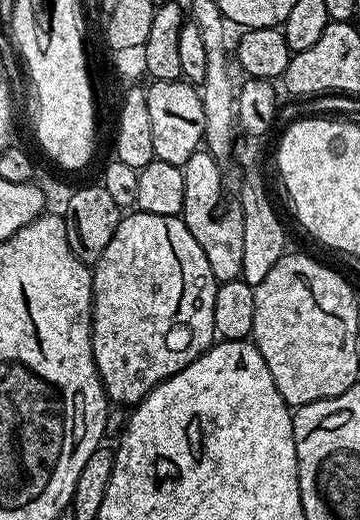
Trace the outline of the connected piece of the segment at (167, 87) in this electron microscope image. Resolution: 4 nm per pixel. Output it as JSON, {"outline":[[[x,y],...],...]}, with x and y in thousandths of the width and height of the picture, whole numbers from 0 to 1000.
{"outline":[[[436,152],[406,169],[414,233],[425,246],[425,287],[433,306],[508,323],[514,310],[556,288],[569,248],[569,210],[550,173],[533,162],[494,152]]]}

